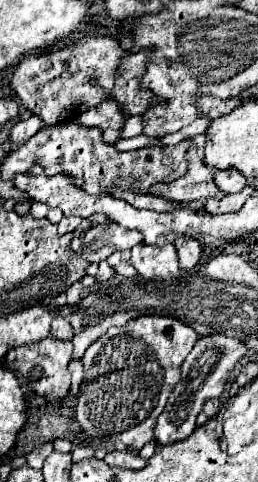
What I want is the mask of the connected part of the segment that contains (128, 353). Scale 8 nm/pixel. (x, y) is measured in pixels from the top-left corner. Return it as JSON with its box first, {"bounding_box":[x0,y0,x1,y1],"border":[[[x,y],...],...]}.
{"bounding_box":[76,316,198,450],"border":[[[140,316],[122,328],[110,328],[84,354],[84,382],[78,394],[76,420],[92,438],[122,440],[142,450],[152,440],[156,418],[180,380],[180,368],[198,334],[176,318]]]}

